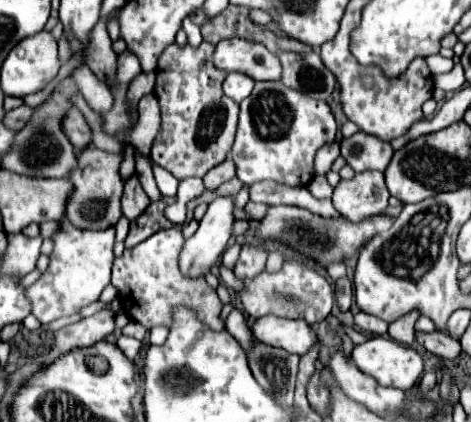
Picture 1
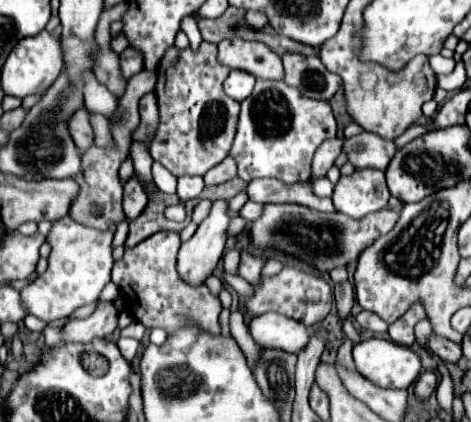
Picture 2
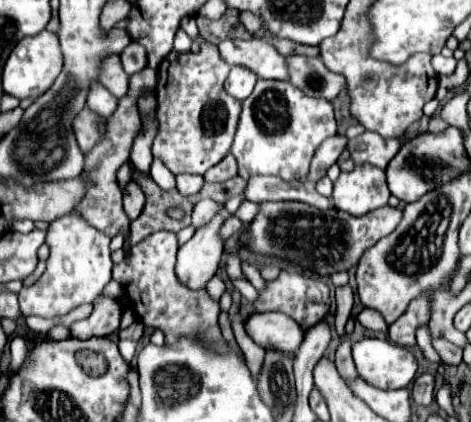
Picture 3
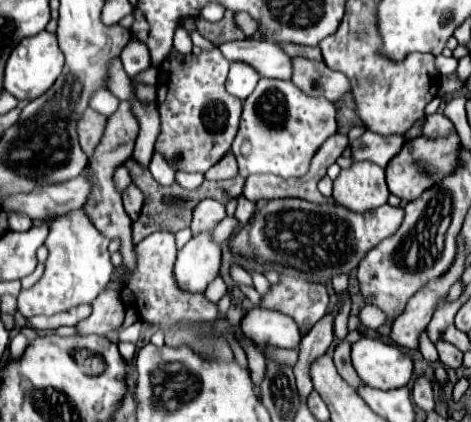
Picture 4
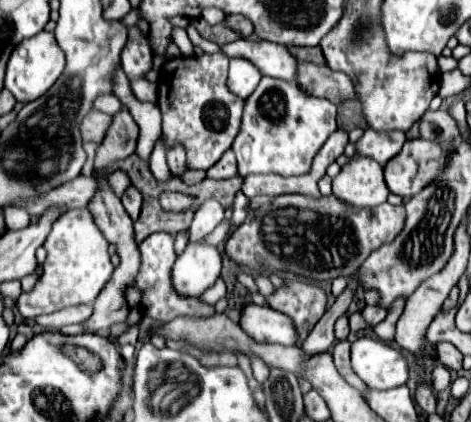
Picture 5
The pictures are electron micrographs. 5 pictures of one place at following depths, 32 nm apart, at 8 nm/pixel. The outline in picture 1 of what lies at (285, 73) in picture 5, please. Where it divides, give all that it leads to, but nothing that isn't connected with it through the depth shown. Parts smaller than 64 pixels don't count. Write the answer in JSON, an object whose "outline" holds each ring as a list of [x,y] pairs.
{"outline":[[[242,38],[220,40],[214,50],[214,66],[226,74],[242,72],[252,80],[280,80],[280,62],[266,46]]]}

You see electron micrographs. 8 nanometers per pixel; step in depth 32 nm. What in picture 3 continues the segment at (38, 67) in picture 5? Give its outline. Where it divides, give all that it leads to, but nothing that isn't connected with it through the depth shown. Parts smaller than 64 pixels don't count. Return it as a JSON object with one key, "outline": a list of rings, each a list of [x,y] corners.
{"outline":[[[42,30],[40,34],[24,38],[14,46],[14,52],[8,56],[6,66],[4,66],[2,86],[4,86],[6,94],[16,96],[20,100],[28,98],[28,96],[38,98],[52,86],[52,82],[56,80],[60,70],[62,70],[62,50],[58,44],[58,36],[48,30]]]}

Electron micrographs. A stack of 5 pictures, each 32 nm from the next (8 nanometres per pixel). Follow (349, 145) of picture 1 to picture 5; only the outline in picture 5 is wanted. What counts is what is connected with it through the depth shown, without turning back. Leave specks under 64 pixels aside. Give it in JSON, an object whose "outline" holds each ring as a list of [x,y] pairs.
{"outline":[[[368,128],[364,136],[354,144],[356,156],[368,156],[376,160],[380,166],[384,166],[390,158],[394,158],[402,150],[404,142],[406,142],[404,132],[376,132]]]}

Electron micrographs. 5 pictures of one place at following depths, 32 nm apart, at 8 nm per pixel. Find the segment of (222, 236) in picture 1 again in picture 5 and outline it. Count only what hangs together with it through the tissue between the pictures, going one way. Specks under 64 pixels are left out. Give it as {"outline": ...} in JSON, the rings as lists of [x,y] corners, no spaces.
{"outline":[[[204,238],[188,242],[172,268],[172,286],[186,296],[200,296],[220,276],[220,252]]]}

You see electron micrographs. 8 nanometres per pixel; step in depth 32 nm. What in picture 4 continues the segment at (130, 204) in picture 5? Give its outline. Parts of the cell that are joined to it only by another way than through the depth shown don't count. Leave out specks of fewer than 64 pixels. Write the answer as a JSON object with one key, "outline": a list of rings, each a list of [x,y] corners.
{"outline":[[[130,184],[126,188],[126,192],[122,192],[122,200],[124,200],[126,214],[132,220],[136,220],[138,214],[140,214],[140,210],[142,210],[142,206],[144,206],[144,194],[142,194],[142,190],[136,184]]]}

